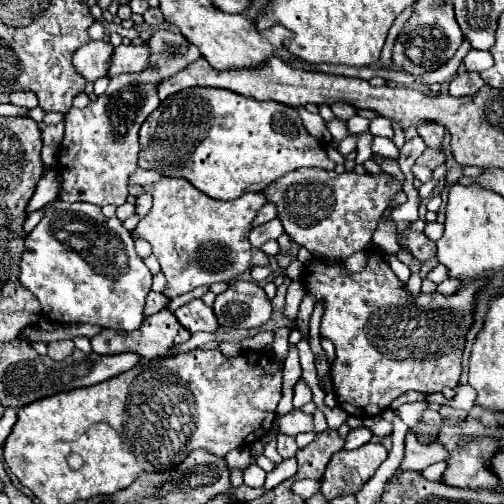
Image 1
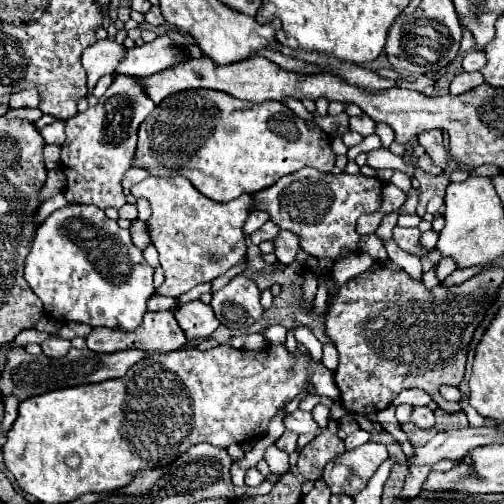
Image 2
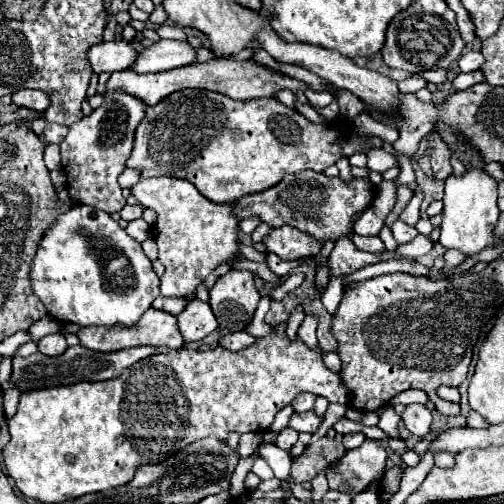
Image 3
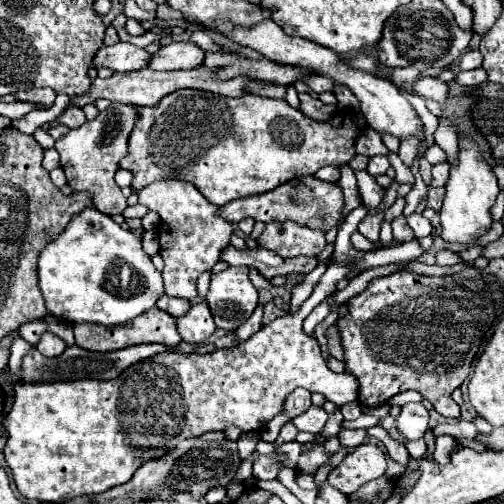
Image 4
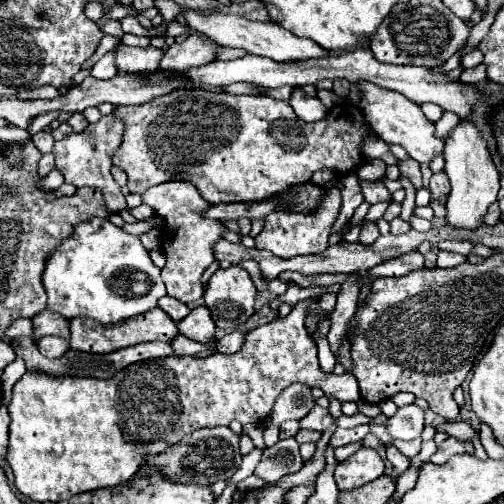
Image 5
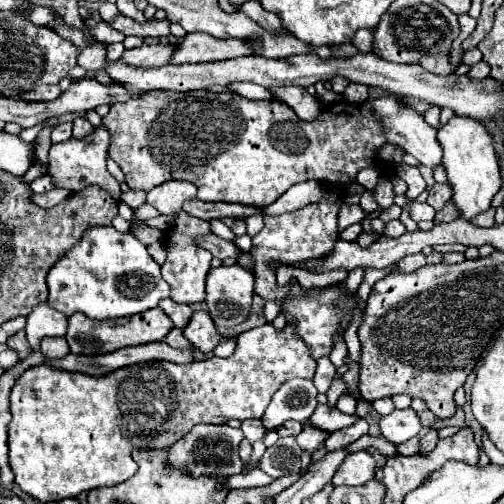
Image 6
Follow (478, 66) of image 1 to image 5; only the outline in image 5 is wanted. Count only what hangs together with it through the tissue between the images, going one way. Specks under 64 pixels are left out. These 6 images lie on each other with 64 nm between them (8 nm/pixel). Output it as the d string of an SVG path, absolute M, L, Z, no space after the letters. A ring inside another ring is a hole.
M470 50L462 56L462 68L476 68L482 64L482 52L480 50Z

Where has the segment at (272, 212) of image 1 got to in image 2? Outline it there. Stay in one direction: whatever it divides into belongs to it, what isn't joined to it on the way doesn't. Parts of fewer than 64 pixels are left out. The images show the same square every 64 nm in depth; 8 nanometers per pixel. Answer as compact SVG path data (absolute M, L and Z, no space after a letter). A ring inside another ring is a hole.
M254 210L254 212L250 214L250 218L248 218L248 222L244 224L244 232L246 232L246 234L252 234L252 232L258 230L264 222L268 222L268 212L264 212L264 210Z

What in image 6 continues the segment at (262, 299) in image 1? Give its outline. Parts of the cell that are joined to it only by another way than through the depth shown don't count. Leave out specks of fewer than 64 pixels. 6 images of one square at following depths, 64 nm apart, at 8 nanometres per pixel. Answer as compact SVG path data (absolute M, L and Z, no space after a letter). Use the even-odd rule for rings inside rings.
M240 264L212 268L206 278L206 304L218 328L234 328L250 314L254 274Z

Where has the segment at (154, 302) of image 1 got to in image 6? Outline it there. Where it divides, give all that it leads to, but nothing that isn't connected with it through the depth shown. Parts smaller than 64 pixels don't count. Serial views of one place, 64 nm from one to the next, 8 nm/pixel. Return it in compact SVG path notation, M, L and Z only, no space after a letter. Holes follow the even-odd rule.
M170 298L160 300L160 304L158 304L158 306L166 312L166 316L174 322L174 326L176 326L176 328L184 328L184 326L188 324L190 316L192 316L192 308L190 308L188 304L178 304L178 302L170 300Z

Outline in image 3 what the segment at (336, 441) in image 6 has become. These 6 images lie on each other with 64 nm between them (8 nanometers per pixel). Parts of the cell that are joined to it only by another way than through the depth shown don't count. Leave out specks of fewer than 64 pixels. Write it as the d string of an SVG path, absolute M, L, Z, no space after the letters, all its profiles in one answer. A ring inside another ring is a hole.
M356 432L356 434L346 434L344 436L344 440L342 440L342 444L344 444L344 448L346 450L352 450L352 448L358 448L362 442L366 442L368 438L362 434L362 432Z

